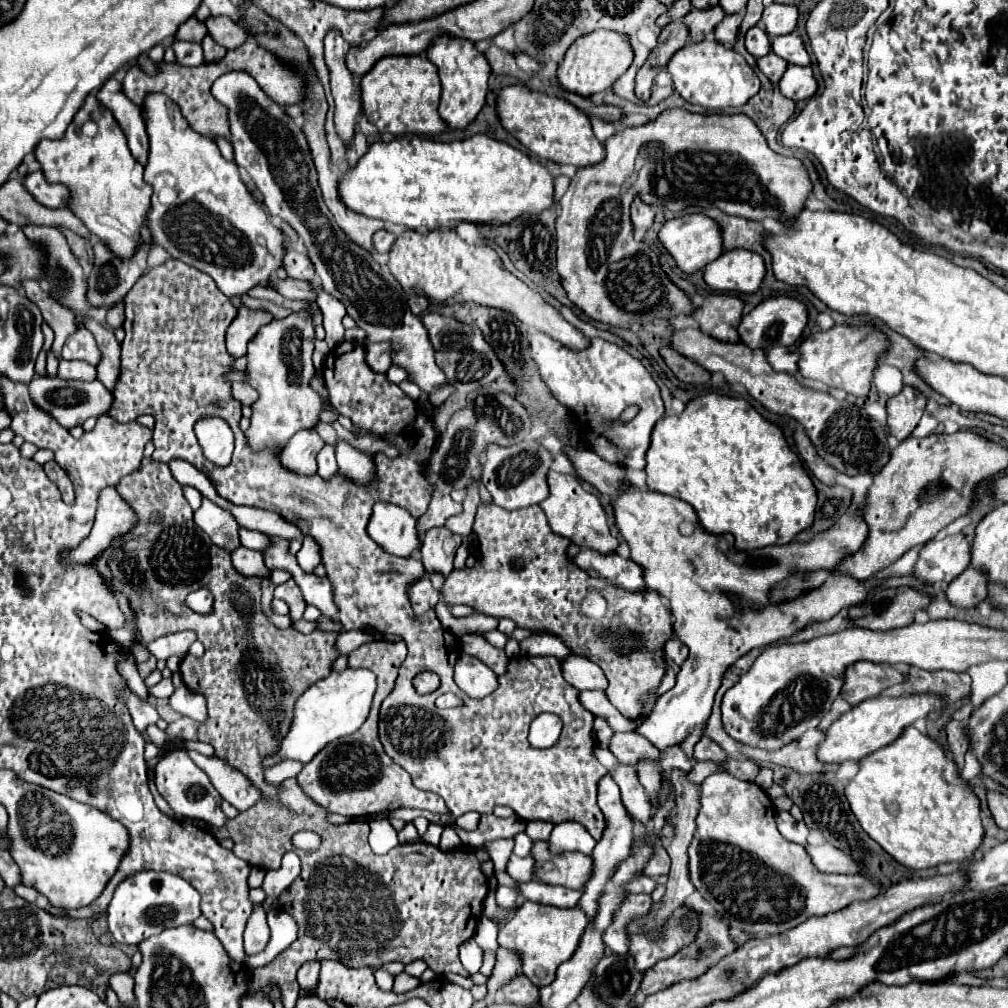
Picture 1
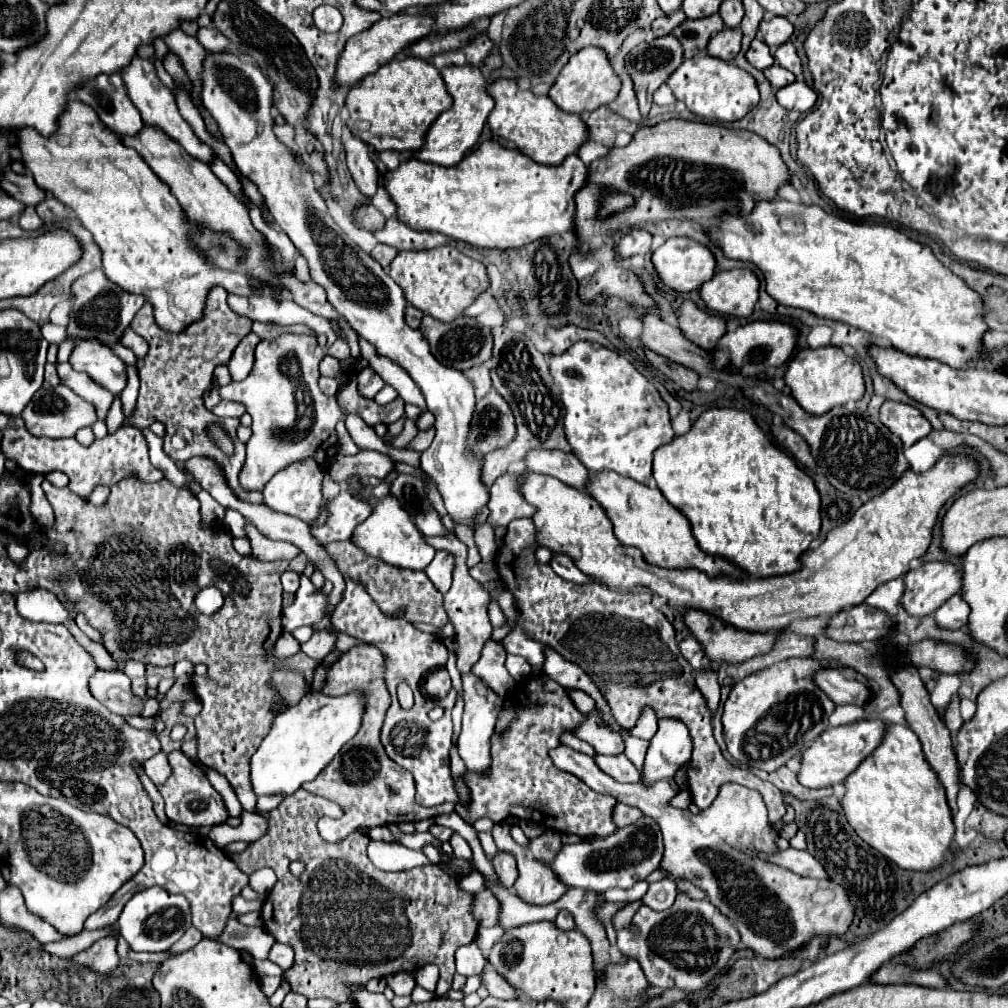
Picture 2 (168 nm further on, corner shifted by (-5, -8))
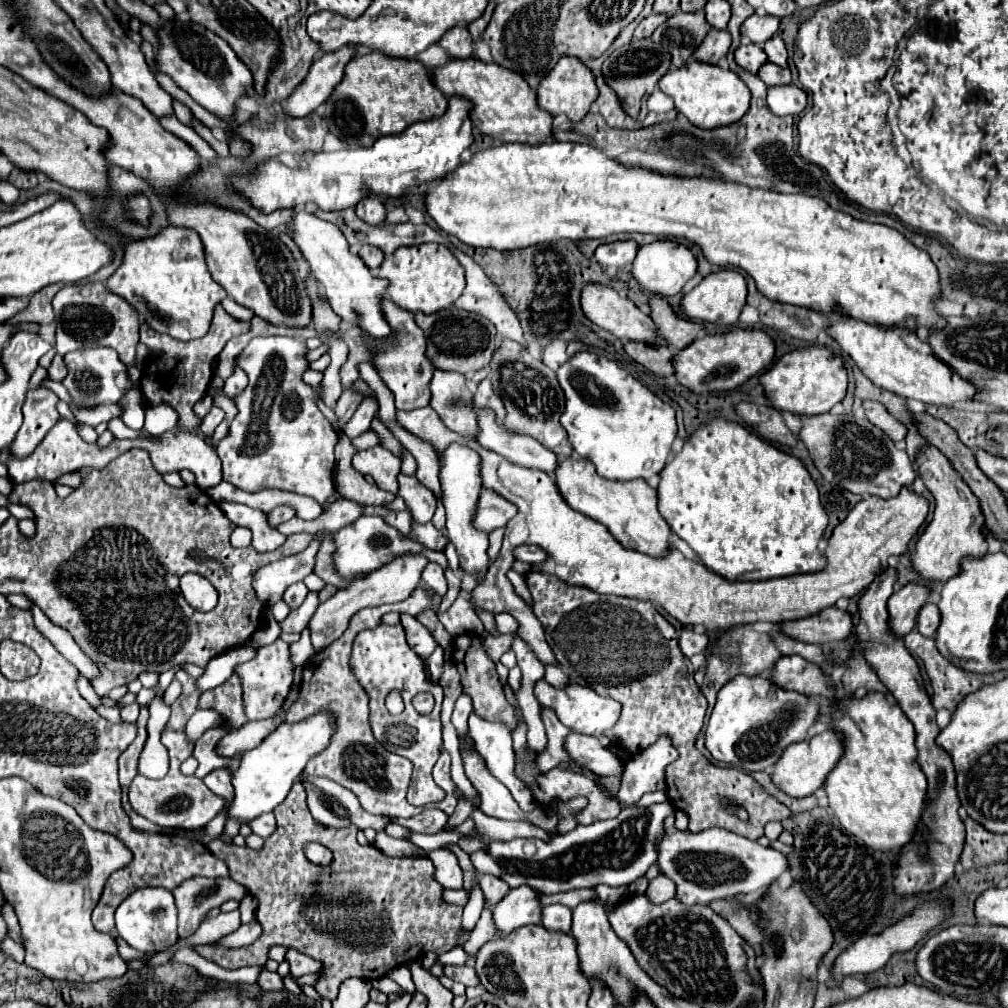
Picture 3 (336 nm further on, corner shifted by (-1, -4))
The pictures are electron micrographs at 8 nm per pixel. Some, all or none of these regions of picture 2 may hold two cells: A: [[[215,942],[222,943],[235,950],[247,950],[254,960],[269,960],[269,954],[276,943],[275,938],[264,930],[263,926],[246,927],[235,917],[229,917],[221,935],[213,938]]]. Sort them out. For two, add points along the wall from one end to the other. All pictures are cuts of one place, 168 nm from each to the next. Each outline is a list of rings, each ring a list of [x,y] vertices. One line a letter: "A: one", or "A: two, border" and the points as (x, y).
A: one

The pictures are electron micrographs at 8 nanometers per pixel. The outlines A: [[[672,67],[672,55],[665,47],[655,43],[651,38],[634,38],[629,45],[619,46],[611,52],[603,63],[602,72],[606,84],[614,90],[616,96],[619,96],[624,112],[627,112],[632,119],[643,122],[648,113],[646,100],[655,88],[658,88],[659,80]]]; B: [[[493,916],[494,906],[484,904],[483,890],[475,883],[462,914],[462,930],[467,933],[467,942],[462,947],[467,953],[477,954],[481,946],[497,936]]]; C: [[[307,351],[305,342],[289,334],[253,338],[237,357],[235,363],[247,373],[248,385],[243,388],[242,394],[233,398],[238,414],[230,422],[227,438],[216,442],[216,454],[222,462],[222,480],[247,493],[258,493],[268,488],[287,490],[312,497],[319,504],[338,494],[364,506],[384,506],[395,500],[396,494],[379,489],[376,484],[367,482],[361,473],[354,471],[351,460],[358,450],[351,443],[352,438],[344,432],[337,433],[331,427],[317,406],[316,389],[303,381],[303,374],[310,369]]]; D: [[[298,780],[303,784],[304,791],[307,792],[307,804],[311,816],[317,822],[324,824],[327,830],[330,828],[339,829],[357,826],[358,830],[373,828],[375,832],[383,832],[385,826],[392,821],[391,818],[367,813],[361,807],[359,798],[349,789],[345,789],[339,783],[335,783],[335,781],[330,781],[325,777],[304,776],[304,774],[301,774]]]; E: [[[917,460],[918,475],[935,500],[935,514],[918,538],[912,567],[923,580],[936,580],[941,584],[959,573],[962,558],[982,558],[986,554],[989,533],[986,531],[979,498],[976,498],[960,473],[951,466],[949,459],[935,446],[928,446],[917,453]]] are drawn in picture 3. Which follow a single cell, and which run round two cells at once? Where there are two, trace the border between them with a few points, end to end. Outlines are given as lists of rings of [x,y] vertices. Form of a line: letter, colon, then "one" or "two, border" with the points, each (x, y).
A: one
B: two, border (485, 905), (481, 909), (476, 923), (468, 933)
C: two, border (338, 433), (333, 449), (335, 458), (333, 481), (336, 493)
D: one
E: one

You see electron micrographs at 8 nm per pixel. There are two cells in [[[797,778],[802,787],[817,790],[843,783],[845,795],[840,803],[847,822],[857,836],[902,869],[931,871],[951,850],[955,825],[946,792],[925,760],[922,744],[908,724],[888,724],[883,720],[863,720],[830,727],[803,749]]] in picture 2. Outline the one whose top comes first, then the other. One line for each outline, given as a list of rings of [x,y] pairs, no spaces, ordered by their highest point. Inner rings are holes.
[[[863,720],[839,727],[830,727],[821,733],[819,738],[814,739],[803,749],[801,769],[796,773],[801,786],[817,790],[843,783],[844,779],[859,766],[859,763],[862,763],[863,759],[881,744],[887,725],[888,723],[883,720]]]
[[[888,724],[881,744],[844,779],[843,785],[846,790],[840,803],[847,822],[859,838],[881,855],[902,869],[912,871],[931,871],[946,860],[944,857],[951,850],[955,833],[952,811],[947,804],[943,785],[929,767],[922,744],[908,724]]]

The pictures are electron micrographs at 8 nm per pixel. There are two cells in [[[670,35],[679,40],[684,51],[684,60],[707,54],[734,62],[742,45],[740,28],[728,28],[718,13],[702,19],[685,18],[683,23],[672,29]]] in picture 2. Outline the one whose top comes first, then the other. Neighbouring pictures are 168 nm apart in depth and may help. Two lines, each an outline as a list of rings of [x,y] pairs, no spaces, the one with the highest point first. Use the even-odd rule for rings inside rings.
[[[715,13],[702,19],[687,19],[672,29],[670,35],[679,40],[684,51],[684,60],[695,58],[695,55],[706,54],[707,45],[715,33],[726,27],[723,18]]]
[[[727,26],[711,37],[706,54],[723,61],[734,62],[735,56],[741,50],[742,32],[740,28],[728,28]]]

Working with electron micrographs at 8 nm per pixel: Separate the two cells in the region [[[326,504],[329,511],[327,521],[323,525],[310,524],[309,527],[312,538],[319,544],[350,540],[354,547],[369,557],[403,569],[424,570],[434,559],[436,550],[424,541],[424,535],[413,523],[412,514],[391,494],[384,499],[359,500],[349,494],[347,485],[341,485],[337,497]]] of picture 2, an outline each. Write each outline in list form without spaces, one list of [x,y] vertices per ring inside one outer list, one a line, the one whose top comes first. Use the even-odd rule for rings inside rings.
[[[341,485],[337,497],[326,504],[329,511],[327,521],[309,527],[312,538],[319,544],[350,540],[355,527],[370,517],[374,510],[370,501],[352,497],[347,485]]]
[[[387,494],[384,499],[370,498],[369,501],[374,508],[373,513],[355,527],[350,539],[352,545],[363,550],[369,557],[379,559],[392,567],[424,570],[434,559],[436,550],[424,541],[424,535],[413,523],[412,514],[391,494]]]

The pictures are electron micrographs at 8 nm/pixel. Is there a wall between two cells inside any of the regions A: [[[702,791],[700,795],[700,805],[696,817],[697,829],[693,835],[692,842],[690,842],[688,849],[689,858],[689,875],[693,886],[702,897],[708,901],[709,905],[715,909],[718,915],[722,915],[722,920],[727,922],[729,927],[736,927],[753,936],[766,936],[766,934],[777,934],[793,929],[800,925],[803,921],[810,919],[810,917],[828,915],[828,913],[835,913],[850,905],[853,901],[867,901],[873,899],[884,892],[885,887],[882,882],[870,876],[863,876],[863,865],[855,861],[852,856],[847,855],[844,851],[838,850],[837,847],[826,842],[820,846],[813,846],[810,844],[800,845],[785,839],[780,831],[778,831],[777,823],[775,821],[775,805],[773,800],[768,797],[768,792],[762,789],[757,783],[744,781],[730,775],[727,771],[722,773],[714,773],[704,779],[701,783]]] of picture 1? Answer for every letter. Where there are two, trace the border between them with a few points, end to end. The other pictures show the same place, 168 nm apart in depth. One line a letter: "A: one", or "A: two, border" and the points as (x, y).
A: two, border (805, 845), (805, 850), (819, 870), (841, 874), (862, 874)

